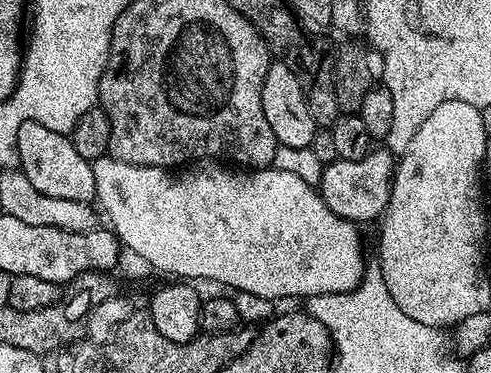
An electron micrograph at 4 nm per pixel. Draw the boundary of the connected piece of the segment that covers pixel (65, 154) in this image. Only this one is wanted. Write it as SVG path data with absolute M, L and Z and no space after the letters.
M27 121L19 125L19 170L39 189L39 193L47 193L47 197L64 197L67 201L83 201L93 203L95 189L95 173L93 163L79 157L72 138L69 135L55 133L55 129L47 129L47 125L39 125L35 121Z

